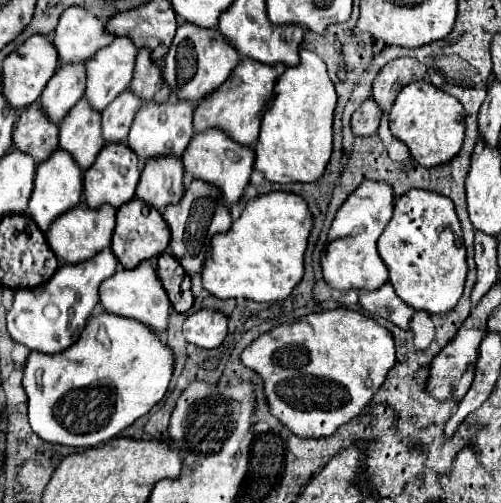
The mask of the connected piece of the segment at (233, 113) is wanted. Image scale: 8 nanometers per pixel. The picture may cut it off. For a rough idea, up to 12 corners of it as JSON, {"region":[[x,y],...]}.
{"region":[[241,59],[195,107],[195,133],[251,147],[283,63]]}

